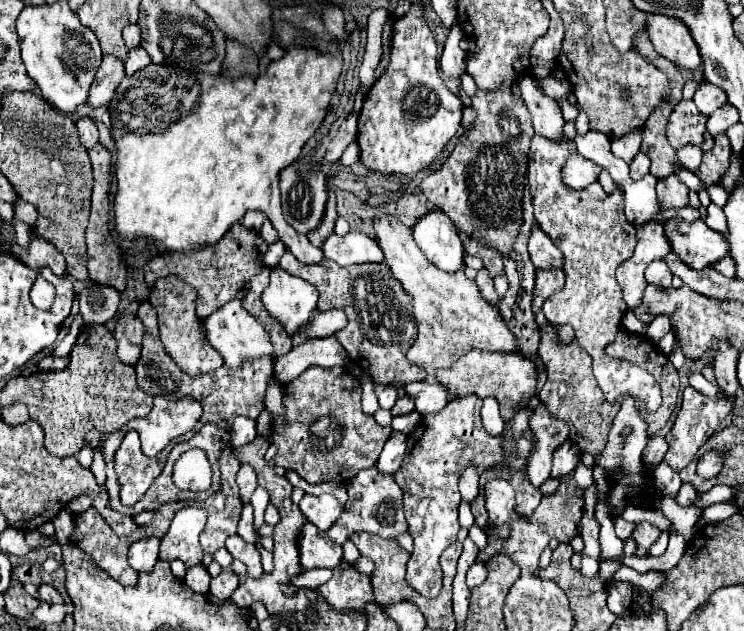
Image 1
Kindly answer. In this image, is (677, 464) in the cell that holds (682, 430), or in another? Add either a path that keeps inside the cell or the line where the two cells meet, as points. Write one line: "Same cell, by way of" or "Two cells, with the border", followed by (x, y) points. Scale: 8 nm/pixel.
Same cell, by way of (678, 447)

